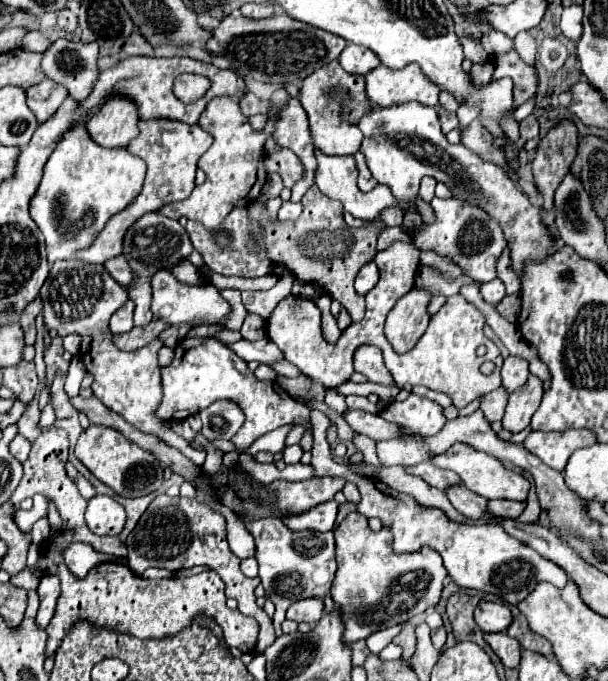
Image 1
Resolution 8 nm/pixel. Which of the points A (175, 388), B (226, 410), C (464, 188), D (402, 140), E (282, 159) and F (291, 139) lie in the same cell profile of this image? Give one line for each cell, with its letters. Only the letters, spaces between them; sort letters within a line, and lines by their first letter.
A
B
C D
E
F

